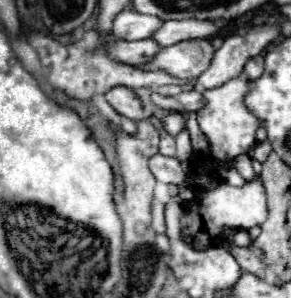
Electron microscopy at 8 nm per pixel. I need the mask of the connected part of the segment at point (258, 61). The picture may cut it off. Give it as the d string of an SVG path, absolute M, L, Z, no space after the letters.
M254 56L248 60L248 64L244 66L244 74L250 78L250 80L256 80L262 76L262 70L264 70L264 56Z

